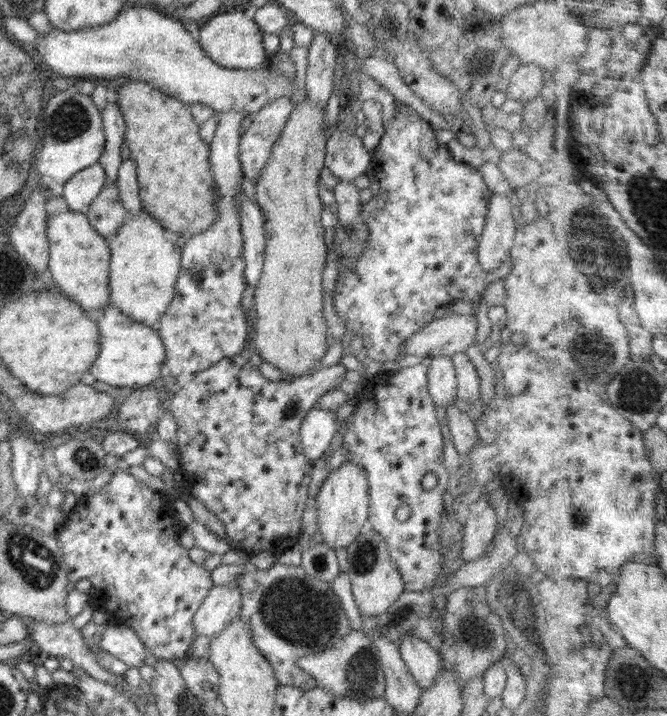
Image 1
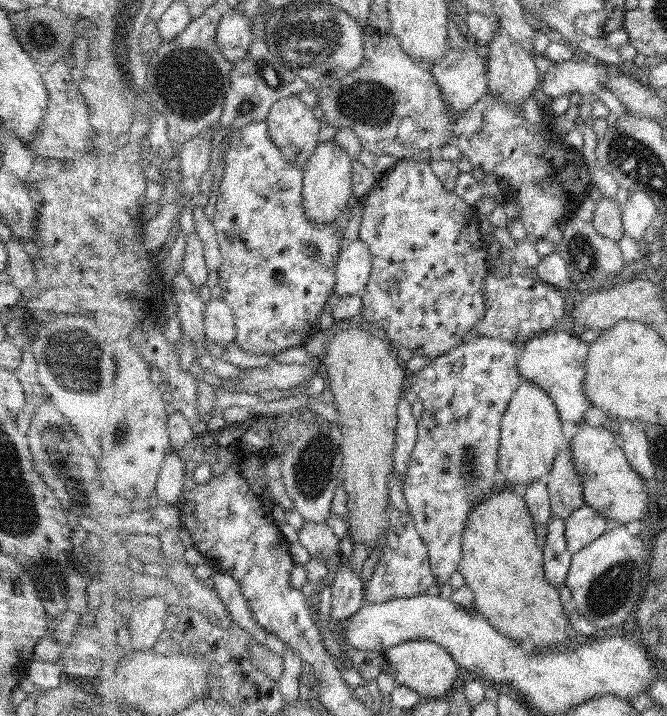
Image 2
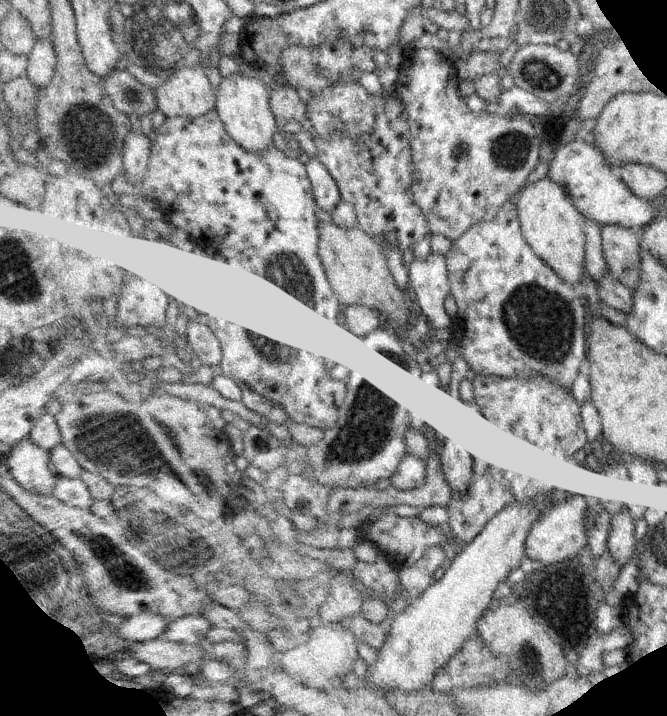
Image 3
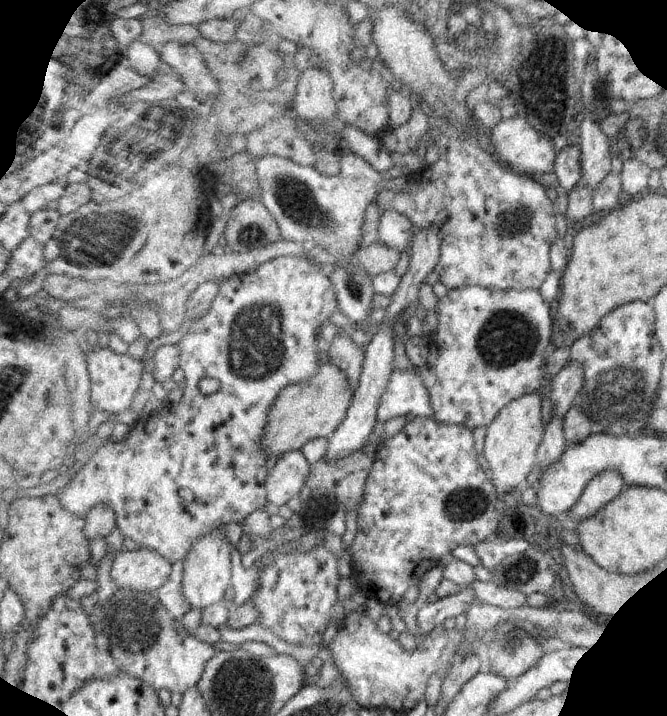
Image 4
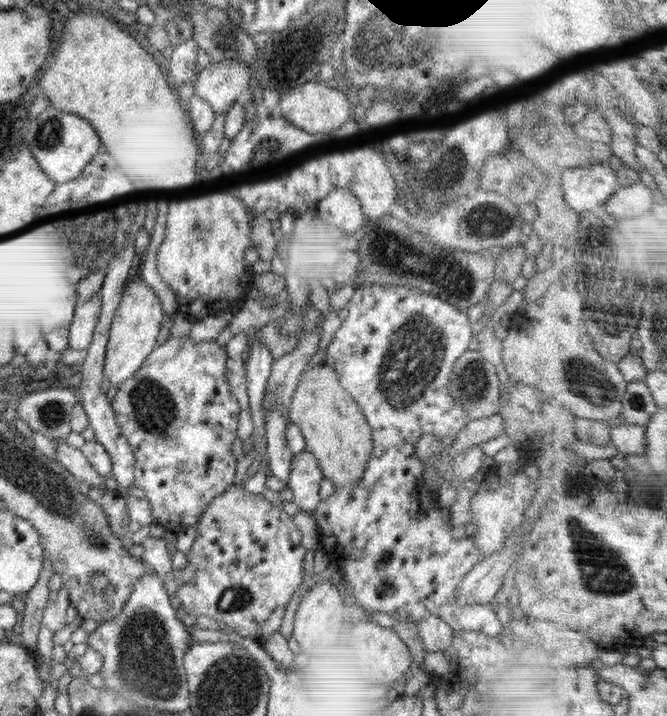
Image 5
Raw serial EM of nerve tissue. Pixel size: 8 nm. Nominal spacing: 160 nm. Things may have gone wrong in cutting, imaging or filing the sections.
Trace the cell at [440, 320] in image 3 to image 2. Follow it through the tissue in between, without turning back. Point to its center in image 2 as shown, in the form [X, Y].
[405, 432]

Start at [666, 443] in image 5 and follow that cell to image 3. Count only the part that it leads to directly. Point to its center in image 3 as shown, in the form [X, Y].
[26, 466]

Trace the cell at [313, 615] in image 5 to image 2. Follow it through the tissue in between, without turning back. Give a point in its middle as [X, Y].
[326, 185]

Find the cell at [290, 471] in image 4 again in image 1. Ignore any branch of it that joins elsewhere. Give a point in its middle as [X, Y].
[319, 425]

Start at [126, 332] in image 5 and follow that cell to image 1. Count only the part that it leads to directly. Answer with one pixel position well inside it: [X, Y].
[145, 265]

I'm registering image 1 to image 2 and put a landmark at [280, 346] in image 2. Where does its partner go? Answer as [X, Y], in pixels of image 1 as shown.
[387, 370]

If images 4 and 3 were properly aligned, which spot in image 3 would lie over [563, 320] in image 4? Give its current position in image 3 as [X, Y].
[593, 336]

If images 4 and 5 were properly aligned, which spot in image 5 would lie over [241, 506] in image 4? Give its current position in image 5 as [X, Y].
[328, 525]

